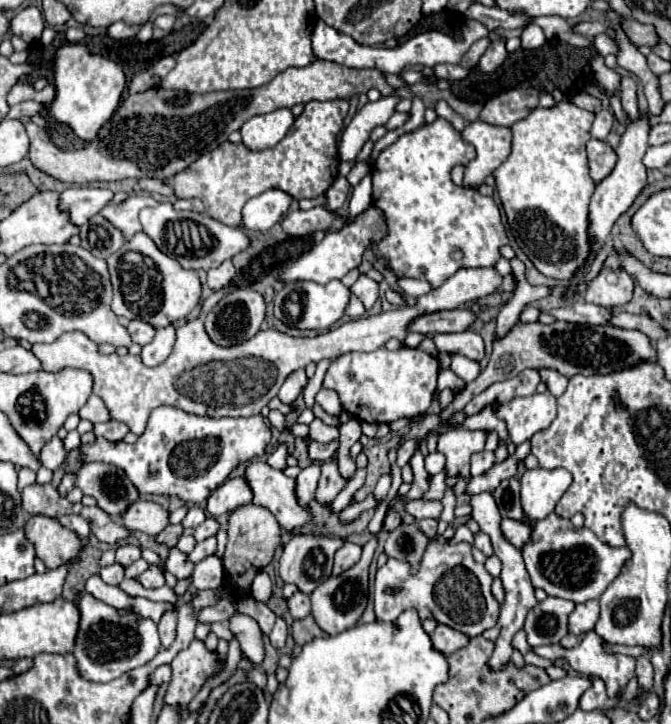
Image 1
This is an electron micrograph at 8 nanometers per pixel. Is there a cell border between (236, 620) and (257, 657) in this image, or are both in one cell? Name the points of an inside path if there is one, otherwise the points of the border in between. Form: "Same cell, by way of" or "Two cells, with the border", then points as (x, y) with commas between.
Same cell, by way of (252, 640)

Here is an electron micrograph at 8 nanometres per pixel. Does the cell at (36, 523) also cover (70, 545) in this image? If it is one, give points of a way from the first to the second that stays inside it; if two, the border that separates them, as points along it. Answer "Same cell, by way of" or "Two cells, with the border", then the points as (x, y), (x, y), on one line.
Same cell, by way of (47, 544)

